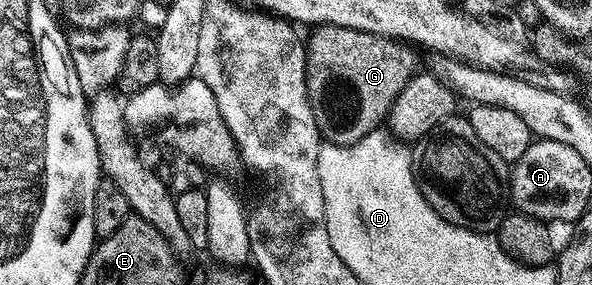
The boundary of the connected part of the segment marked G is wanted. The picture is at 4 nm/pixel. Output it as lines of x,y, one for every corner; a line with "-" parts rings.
320,25
315,28
312,40
306,43
306,78
314,109
316,124
321,136
329,143
349,147
371,131
377,130
392,112
394,101
410,80
418,74
415,46
402,43
398,39
387,39
374,33
366,33
349,27

